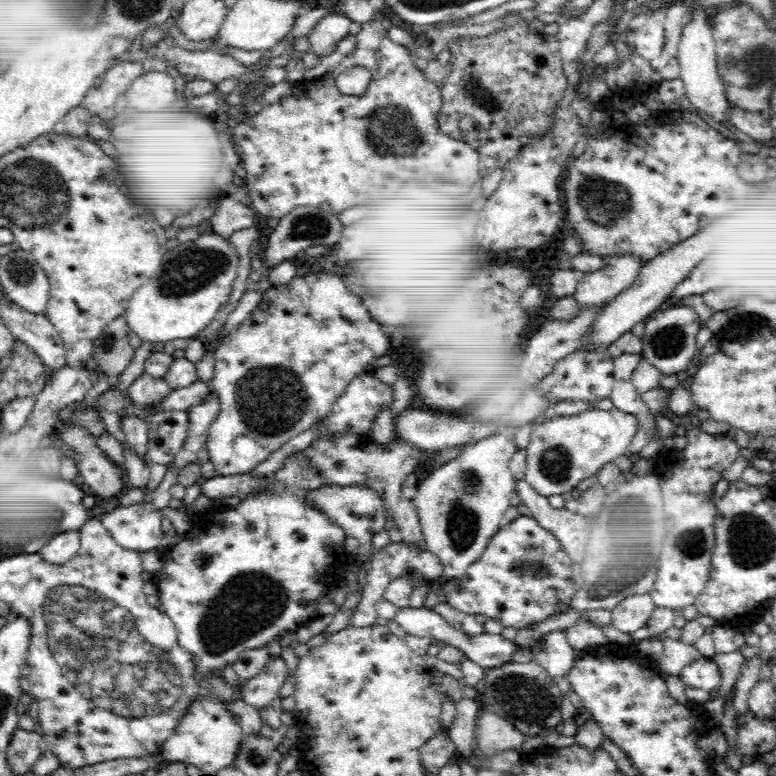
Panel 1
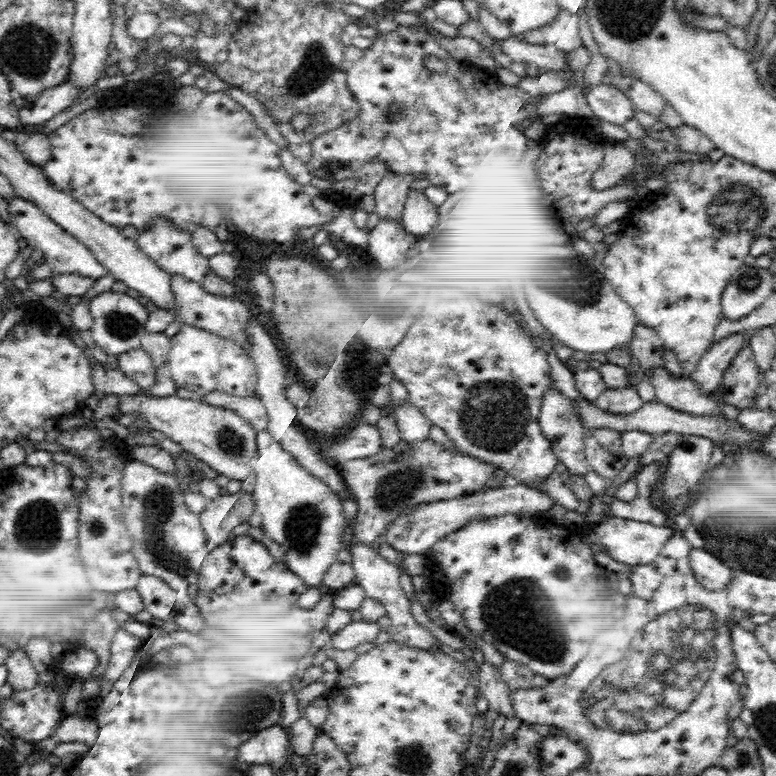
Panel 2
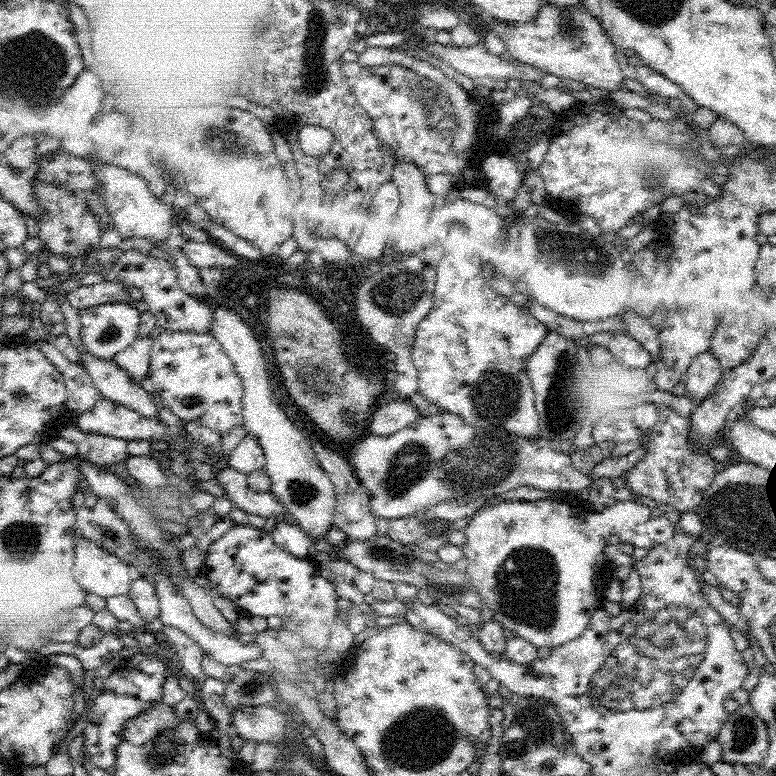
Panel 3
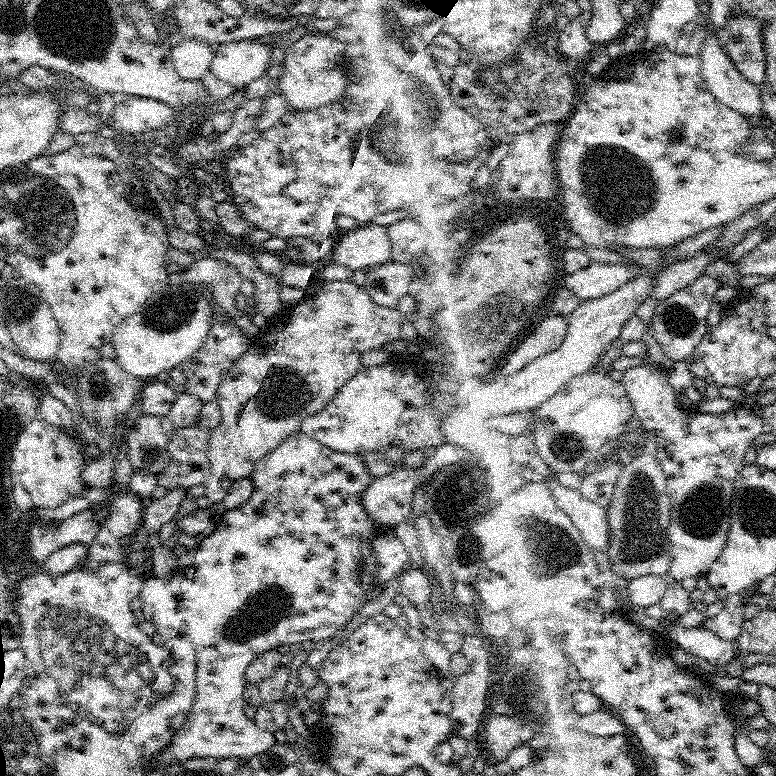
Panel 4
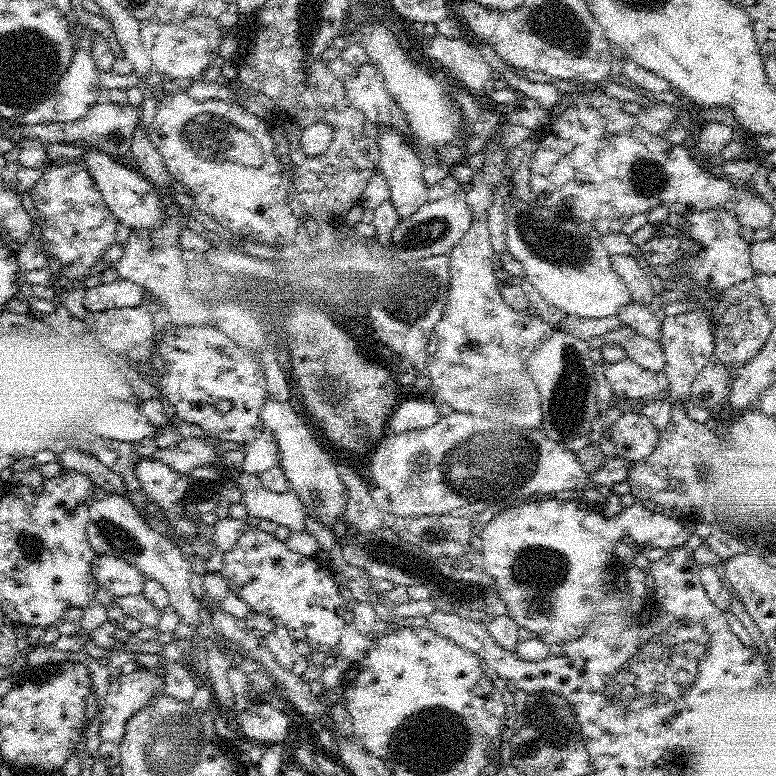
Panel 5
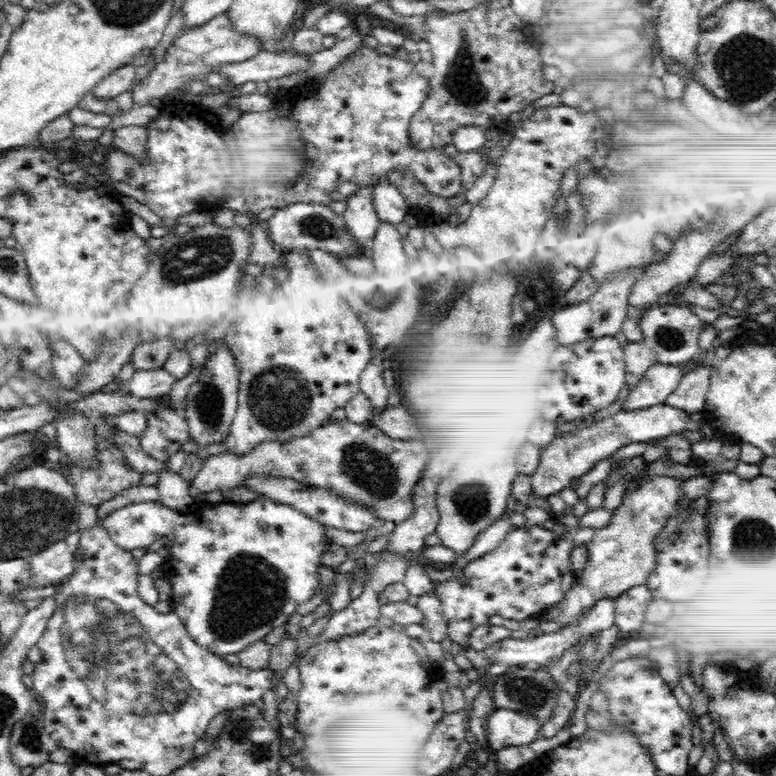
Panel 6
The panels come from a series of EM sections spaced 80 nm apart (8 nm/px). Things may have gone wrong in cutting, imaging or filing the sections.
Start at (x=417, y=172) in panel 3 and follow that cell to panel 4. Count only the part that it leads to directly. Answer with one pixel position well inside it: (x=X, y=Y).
(x=369, y=247)

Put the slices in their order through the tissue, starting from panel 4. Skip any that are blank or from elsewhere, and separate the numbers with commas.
4, 1, 2, 6, 3, 5

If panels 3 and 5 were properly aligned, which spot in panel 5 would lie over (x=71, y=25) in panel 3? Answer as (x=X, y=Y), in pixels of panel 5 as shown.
(x=62, y=23)

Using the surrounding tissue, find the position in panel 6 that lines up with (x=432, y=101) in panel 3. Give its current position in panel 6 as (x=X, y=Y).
(x=344, y=100)

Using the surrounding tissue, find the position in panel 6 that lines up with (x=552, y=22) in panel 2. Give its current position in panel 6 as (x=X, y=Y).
(x=225, y=38)

